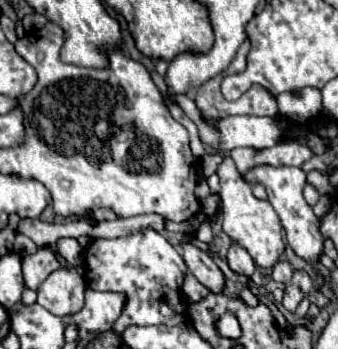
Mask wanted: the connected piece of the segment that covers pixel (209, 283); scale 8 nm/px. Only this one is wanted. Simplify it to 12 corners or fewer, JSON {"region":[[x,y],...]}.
{"region":[[191,242],[179,244],[189,272],[211,292],[225,278],[211,256]]}

